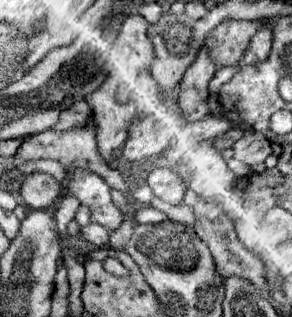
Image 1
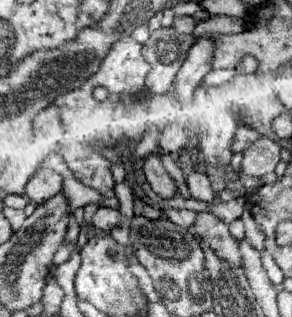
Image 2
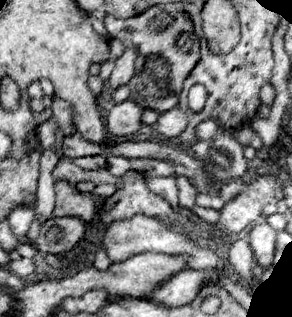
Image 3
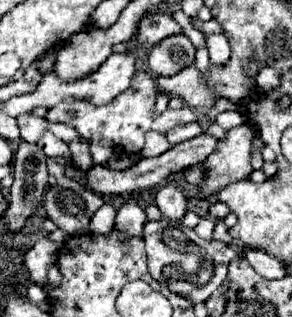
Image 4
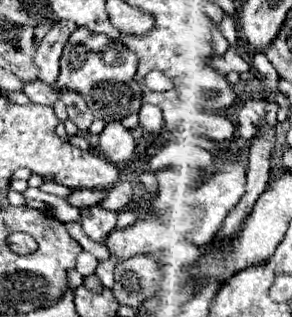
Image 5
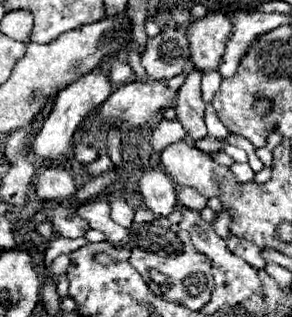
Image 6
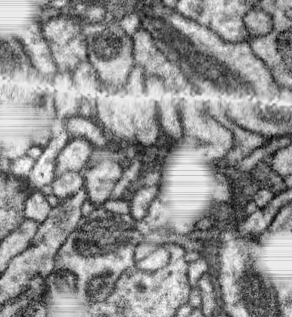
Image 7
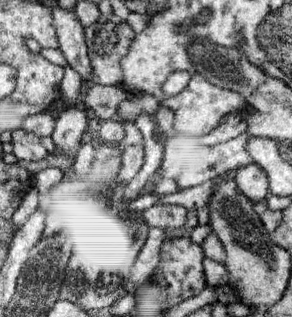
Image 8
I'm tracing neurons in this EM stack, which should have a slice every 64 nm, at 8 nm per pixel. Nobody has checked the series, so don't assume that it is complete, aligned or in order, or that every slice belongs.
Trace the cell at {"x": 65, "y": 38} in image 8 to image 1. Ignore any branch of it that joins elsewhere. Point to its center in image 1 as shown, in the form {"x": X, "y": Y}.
{"x": 193, "y": 95}

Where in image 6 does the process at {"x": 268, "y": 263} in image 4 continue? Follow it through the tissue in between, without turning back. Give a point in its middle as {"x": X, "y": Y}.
{"x": 285, "y": 278}

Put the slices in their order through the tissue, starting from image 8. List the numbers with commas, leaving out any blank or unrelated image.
8, 2, 1, 7, 6, 5, 3, 4

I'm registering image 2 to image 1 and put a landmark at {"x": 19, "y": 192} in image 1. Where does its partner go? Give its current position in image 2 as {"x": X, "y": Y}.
{"x": 29, "y": 192}

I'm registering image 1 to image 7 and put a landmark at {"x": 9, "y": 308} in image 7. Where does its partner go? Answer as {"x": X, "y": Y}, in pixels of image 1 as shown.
{"x": 264, "y": 313}

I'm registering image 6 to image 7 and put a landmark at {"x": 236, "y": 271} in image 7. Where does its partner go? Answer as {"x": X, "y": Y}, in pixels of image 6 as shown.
{"x": 22, "y": 275}

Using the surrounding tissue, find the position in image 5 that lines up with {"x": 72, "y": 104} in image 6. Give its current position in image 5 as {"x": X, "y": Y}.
{"x": 217, "y": 199}

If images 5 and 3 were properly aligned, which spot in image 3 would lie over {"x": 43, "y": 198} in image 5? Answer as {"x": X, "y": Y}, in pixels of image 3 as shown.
{"x": 46, "y": 122}

